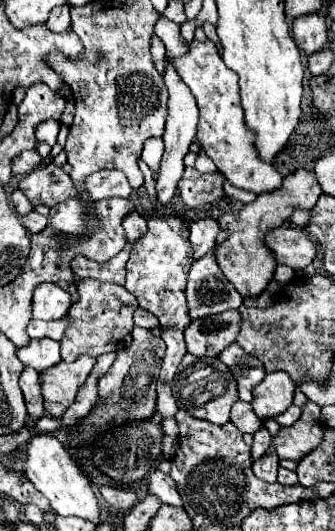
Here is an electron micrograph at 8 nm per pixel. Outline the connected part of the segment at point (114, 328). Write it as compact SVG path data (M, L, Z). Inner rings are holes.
M97 280L77 282L77 292L81 298L69 310L69 330L65 330L65 336L61 340L61 358L65 362L73 362L81 354L97 358L101 354L125 348L131 342L133 312L139 306L137 298L119 284Z

